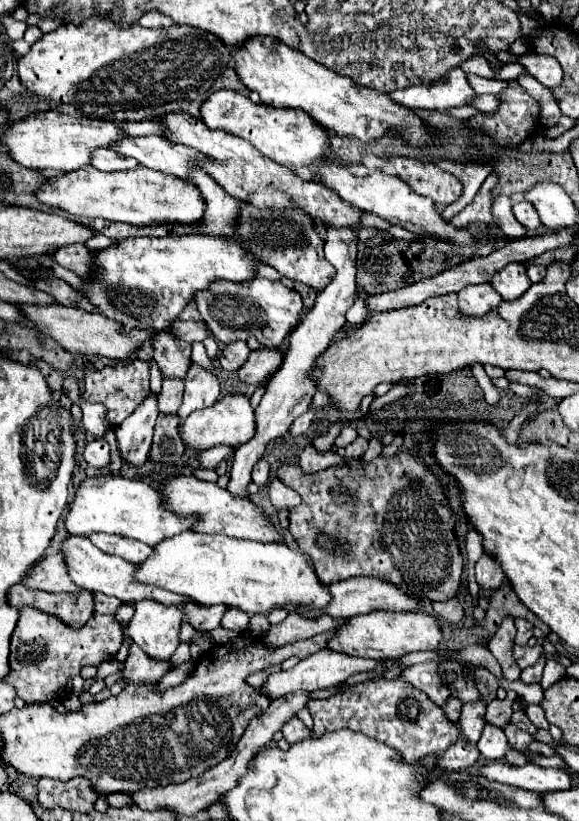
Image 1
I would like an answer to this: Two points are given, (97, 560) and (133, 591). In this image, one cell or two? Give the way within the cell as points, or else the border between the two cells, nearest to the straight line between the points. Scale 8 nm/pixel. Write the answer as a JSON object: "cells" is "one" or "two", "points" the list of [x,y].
{"cells":"one","points":[[125,595]]}

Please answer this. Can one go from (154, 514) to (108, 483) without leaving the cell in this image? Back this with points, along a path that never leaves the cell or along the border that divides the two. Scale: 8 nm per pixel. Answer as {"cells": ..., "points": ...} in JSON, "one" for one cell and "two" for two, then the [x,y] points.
{"cells":"one","points":[[129,506]]}

